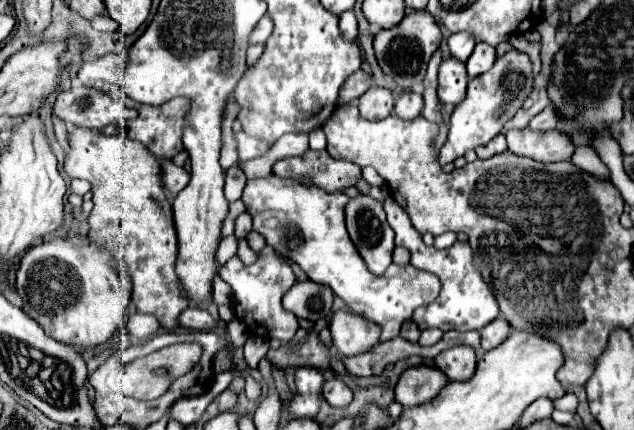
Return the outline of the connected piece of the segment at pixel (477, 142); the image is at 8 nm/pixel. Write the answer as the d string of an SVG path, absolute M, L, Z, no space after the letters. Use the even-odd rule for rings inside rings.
M511 50L505 56L497 58L493 68L485 74L473 78L469 82L469 90L463 102L459 102L449 120L447 142L439 150L439 164L449 164L455 158L463 156L467 150L475 150L487 144L493 136L497 136L505 122L515 116L515 112L523 106L527 96L533 90L533 68L531 60L525 52Z

